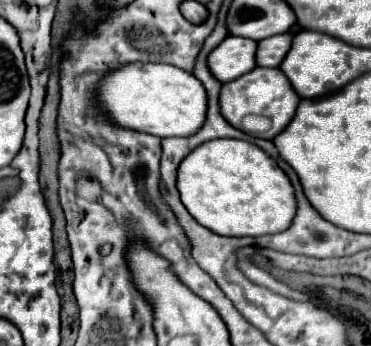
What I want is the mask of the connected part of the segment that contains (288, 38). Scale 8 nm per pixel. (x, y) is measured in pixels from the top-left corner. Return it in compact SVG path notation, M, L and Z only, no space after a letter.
M291 32L269 36L267 40L261 40L259 48L257 48L257 66L267 66L267 68L281 66L291 44L293 44Z

